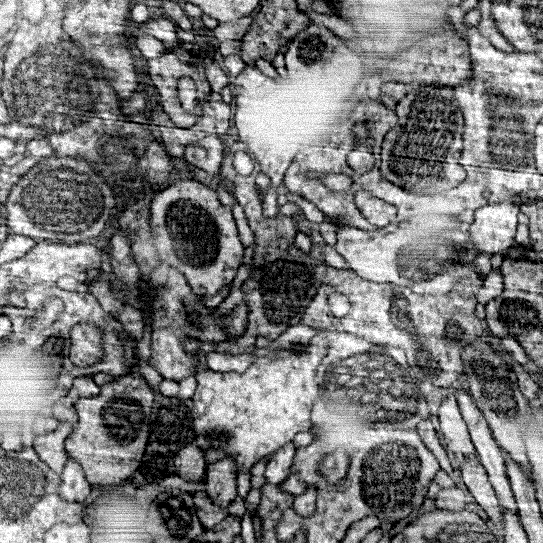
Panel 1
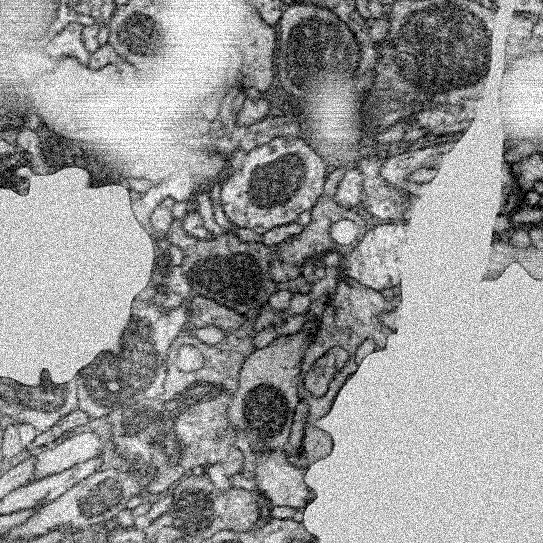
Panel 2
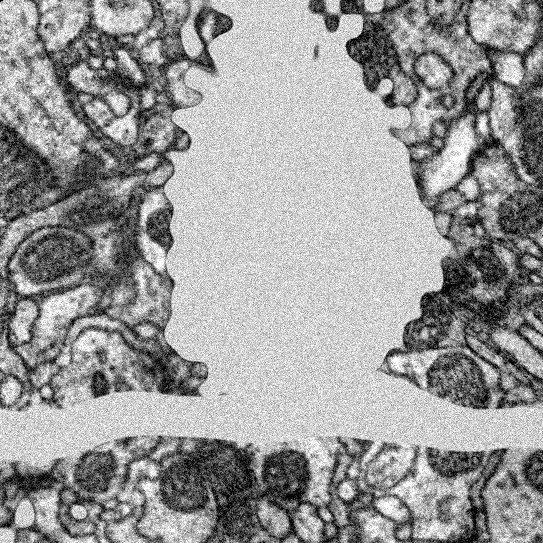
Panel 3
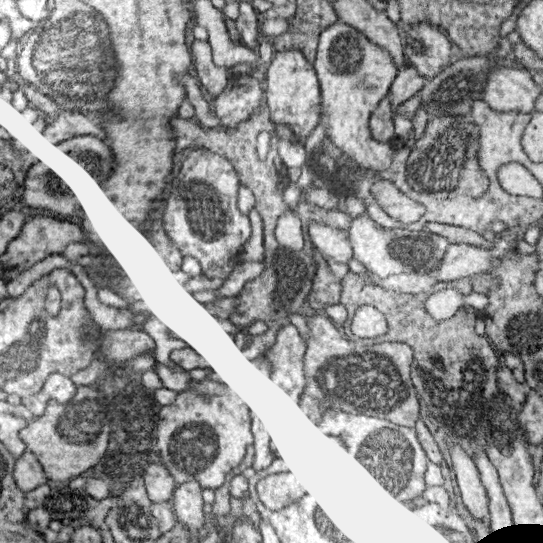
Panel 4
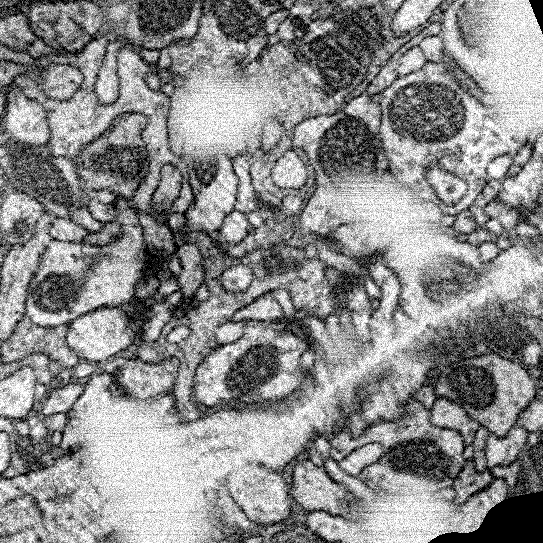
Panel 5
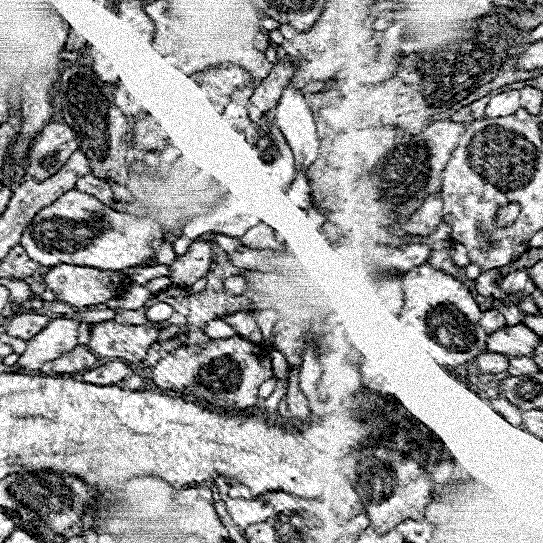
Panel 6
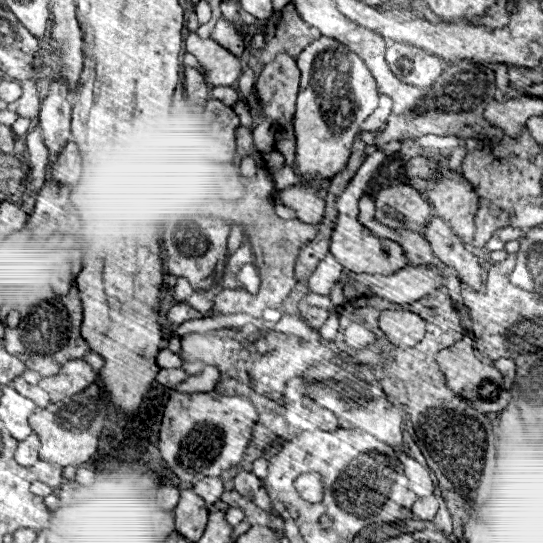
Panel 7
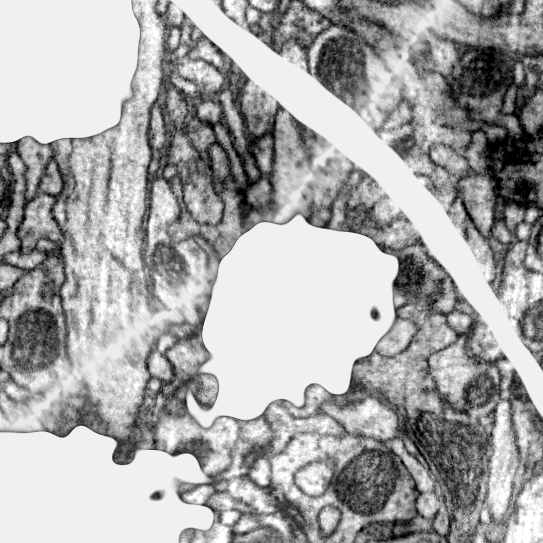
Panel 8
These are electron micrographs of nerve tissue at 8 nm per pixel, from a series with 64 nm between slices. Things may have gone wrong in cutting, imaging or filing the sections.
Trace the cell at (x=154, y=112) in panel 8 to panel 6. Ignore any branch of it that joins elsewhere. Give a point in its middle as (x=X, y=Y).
(x=108, y=373)

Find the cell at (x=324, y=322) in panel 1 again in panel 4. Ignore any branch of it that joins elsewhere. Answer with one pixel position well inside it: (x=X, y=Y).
(x=327, y=292)

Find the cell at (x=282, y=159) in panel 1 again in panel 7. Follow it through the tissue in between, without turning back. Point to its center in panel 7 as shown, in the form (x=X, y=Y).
(x=277, y=87)

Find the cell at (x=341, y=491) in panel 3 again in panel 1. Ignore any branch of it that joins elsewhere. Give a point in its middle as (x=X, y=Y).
(x=278, y=470)

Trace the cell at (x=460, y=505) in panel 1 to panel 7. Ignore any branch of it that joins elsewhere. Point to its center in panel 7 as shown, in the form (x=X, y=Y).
(x=427, y=507)

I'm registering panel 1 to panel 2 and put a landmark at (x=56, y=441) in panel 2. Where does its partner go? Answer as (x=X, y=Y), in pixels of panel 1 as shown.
(x=449, y=453)

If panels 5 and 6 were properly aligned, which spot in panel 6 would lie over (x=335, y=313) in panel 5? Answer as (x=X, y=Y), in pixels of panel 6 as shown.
(x=306, y=362)

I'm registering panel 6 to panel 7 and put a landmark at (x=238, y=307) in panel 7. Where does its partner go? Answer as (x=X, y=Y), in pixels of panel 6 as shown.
(x=292, y=333)

